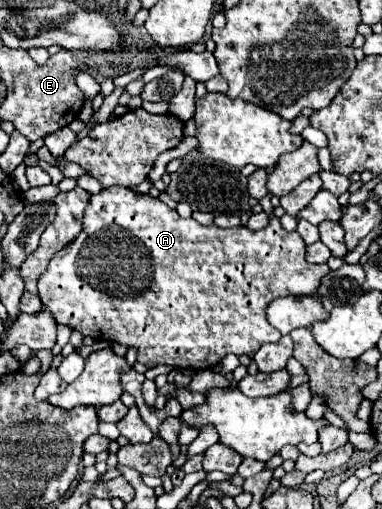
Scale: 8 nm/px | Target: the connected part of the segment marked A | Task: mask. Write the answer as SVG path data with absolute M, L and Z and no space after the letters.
M109 187L109 189L101 189L97 195L91 197L89 207L85 209L85 215L83 215L81 235L73 243L69 243L69 247L65 247L65 251L57 253L51 259L49 269L39 279L39 297L41 297L43 305L49 307L49 311L53 313L57 323L69 325L71 329L83 333L85 337L93 337L97 341L115 341L125 347L137 347L139 363L143 363L145 367L169 365L169 367L177 367L177 369L201 371L201 369L215 367L227 353L253 357L255 351L263 343L279 341L281 333L273 325L269 325L269 321L265 319L265 307L277 297L311 295L317 289L317 283L321 281L321 277L327 273L329 273L327 265L311 265L305 261L303 239L295 231L291 231L291 233L285 231L275 215L271 215L267 227L263 227L261 231L251 231L245 225L231 227L231 229L219 229L215 225L205 227L205 225L197 223L195 219L183 219L175 209L169 209L165 203L161 203L159 199L153 199L147 193L143 195L143 193L137 193L127 187Z

